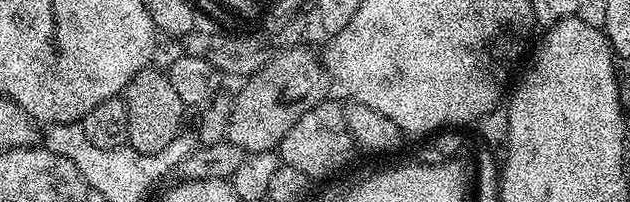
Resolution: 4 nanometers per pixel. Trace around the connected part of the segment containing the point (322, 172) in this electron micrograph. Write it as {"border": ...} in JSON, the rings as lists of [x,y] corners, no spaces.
{"border":[[[327,100],[304,112],[304,116],[288,128],[288,136],[284,136],[276,153],[285,165],[296,168],[296,172],[304,172],[308,180],[314,180],[328,177],[349,156],[350,146],[352,139],[343,103]]]}

